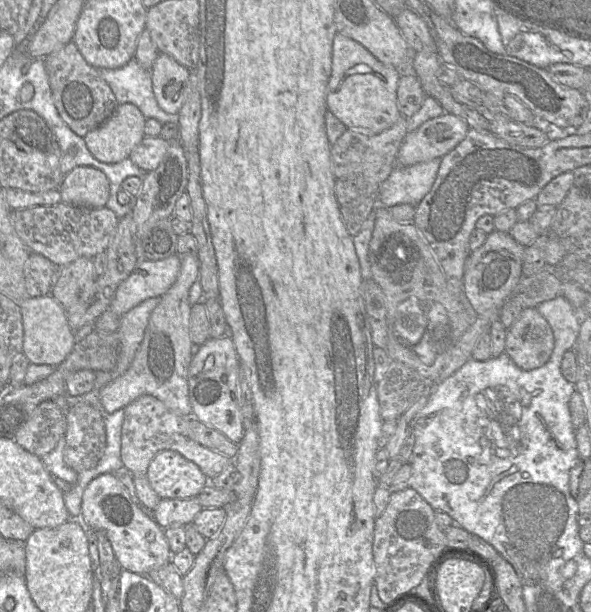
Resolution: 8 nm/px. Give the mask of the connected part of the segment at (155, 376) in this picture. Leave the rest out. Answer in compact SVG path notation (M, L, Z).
M179 255L181 266L177 279L160 297L159 304L152 311L143 340L130 367L124 374L100 390L100 402L108 414L125 408L142 395L151 395L162 401L172 411L185 417L193 417L187 382L188 369L193 357L190 339L189 290L198 280L199 260L197 255Z

